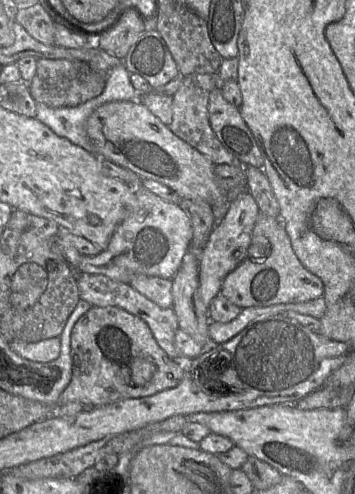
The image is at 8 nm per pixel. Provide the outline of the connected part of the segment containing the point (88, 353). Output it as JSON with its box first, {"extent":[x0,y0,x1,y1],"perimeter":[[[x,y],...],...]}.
{"extent":[55,307,185,407],"perimeter":[[[93,307],[75,323],[71,332],[72,375],[55,406],[79,402],[99,407],[125,399],[155,395],[178,386],[185,375],[185,361],[170,358],[158,345],[151,329],[141,318],[118,307]]]}

